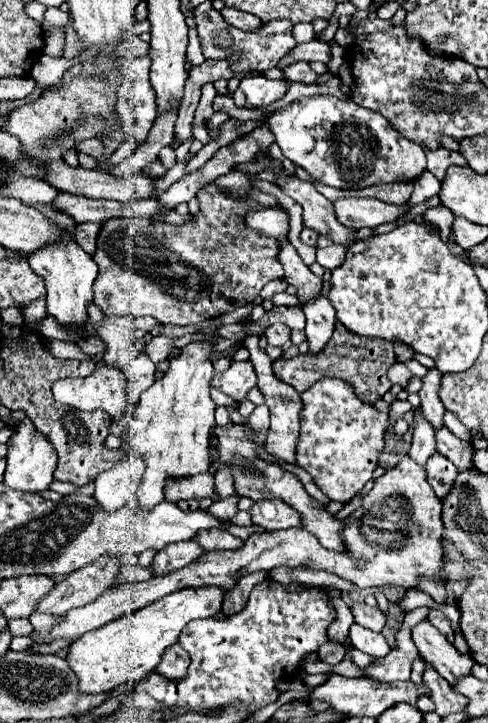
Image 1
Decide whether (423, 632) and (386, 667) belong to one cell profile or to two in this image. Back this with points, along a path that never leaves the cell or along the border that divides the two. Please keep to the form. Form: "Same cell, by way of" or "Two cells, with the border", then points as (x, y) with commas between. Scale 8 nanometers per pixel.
Two cells, with the border (419, 657), (417, 647), (413, 644), (413, 641), (411, 640), (411, 628), (413, 626), (416, 626), (419, 622), (423, 622), (423, 620), (427, 619)

